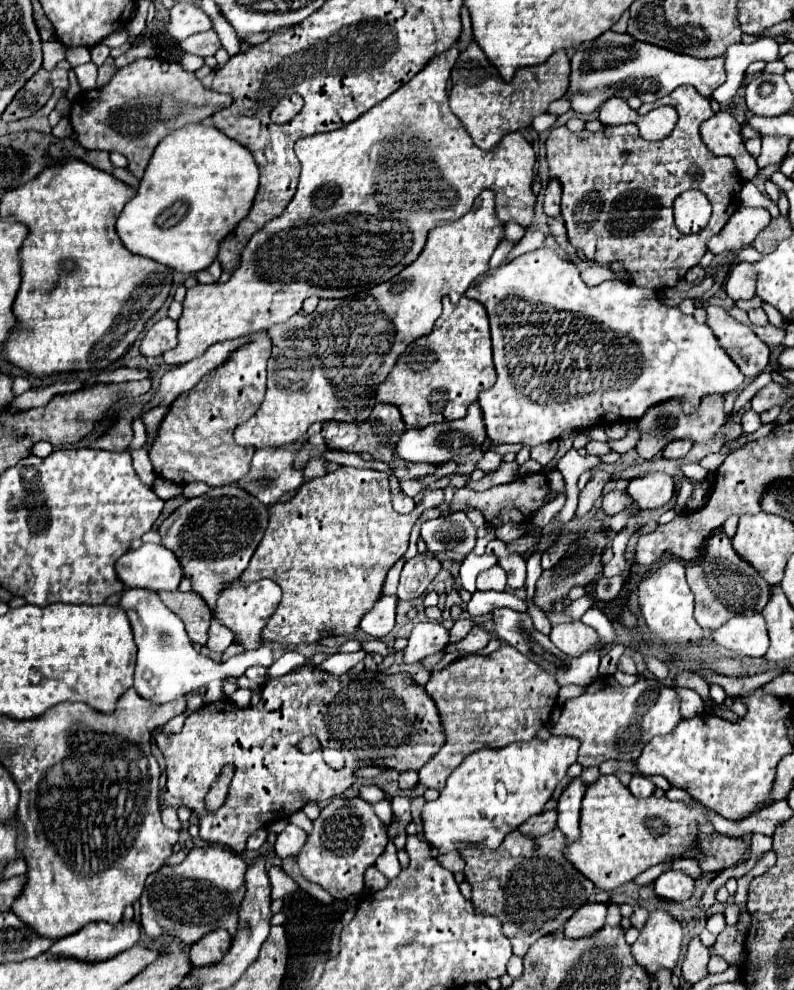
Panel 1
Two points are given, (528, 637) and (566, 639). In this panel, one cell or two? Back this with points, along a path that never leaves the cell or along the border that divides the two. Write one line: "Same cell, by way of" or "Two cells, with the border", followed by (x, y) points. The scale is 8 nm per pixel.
Two cells, with the border (549, 635), (550, 641), (560, 651), (566, 653), (566, 655), (578, 656), (585, 650), (598, 647)

